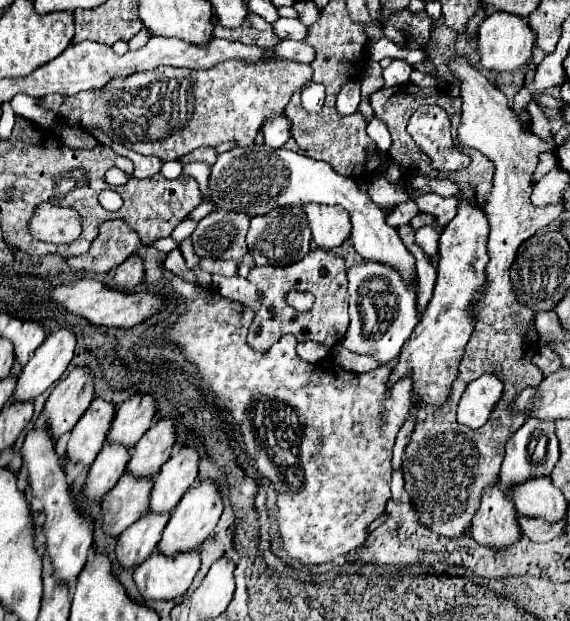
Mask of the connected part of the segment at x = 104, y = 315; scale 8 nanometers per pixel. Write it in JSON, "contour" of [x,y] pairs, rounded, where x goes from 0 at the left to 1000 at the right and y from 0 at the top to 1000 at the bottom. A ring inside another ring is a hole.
{"contour":[[[140,449],[133,456],[105,459],[105,462],[91,465],[88,485],[95,491],[105,491],[116,501],[151,514],[154,520],[179,523],[179,527],[232,527],[288,494],[288,485],[277,481],[270,472],[228,472],[225,475],[225,472],[186,465],[175,452],[165,452],[165,449]]]}

